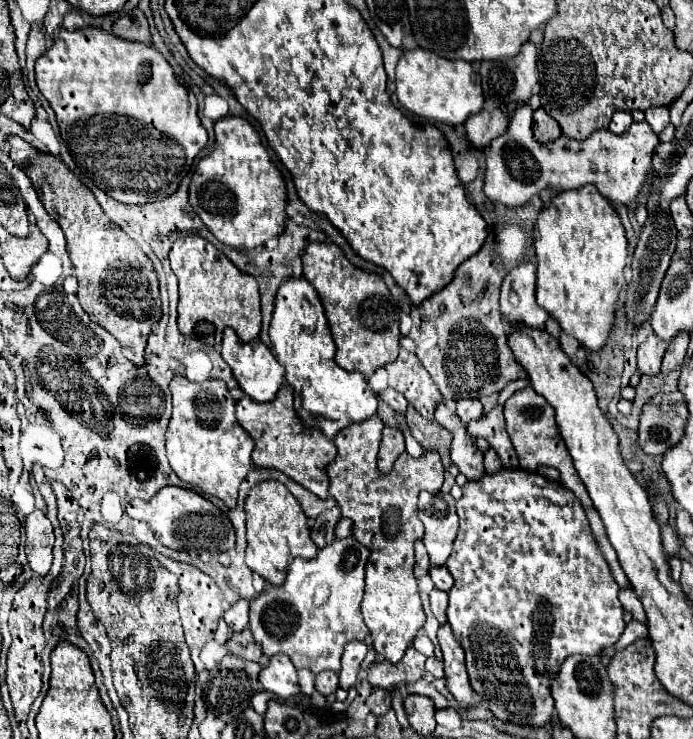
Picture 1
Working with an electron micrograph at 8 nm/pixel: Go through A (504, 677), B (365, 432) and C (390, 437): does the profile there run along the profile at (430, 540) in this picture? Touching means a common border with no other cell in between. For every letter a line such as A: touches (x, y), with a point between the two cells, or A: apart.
A: touches (456, 533)
B: touches (417, 509)
C: apart

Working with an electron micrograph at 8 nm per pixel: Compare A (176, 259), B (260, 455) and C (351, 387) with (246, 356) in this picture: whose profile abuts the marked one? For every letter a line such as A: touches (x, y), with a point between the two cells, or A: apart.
A: touches (236, 334)
B: touches (264, 402)
C: touches (280, 364)

